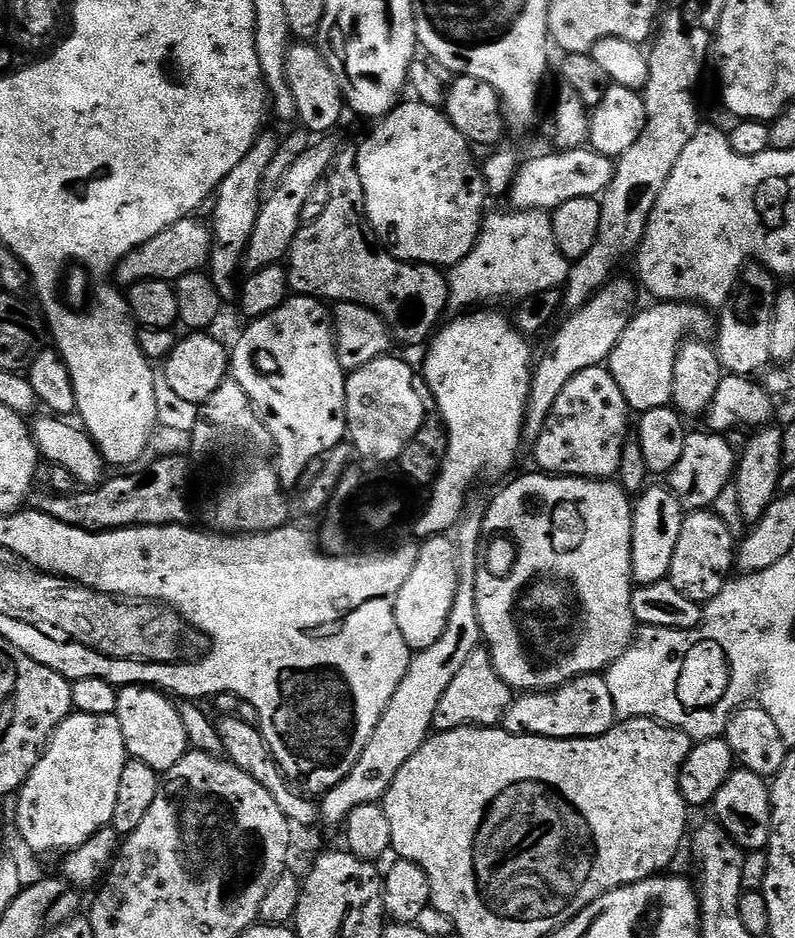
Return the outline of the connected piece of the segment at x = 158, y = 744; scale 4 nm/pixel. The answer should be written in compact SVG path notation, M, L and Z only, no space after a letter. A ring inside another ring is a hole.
M125 684L117 691L115 715L118 722L122 722L122 738L128 747L129 757L133 760L146 762L155 772L167 774L170 769L190 751L188 731L180 717L179 707L158 688L149 688L142 684Z

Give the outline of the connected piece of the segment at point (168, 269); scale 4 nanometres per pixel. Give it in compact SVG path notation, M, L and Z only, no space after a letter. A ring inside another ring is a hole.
M196 218L179 220L174 226L162 230L162 234L154 234L150 242L130 250L130 254L123 256L114 273L114 280L120 286L131 286L143 280L175 282L186 274L201 271L207 265L211 253L212 233L209 225L199 224Z

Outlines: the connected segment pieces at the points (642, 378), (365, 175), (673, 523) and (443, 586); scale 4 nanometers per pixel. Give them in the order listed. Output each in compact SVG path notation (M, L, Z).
M656 302L651 306L633 315L606 361L608 373L618 382L618 390L622 390L622 398L626 398L629 409L636 414L671 405L674 362L680 345L691 336L707 337L707 332L709 335L714 328L713 313L701 305Z
M401 102L379 121L380 124L364 140L364 145L359 145L356 161L358 162L358 174L362 178L362 190L364 191L364 209L368 215L368 222L372 225L372 231L376 233L377 241L396 260L406 260L410 264L432 264L441 270L451 270L455 268L470 250L474 250L476 239L480 233L480 228L484 225L486 209L484 209L484 196L486 197L486 185L481 165L476 164L472 157L473 149L470 147L468 139L459 132L454 125L449 122L447 115L441 109L428 106L419 102Z
M645 487L632 506L632 578L637 585L667 581L670 562L674 562L674 546L678 546L678 534L682 534L686 515L667 487L652 487Z
M444 534L427 537L420 544L418 562L414 562L410 578L406 578L394 602L394 618L398 622L398 630L401 631L406 646L411 648L413 653L426 650L426 646L434 646L434 642L442 638L442 630L446 630L446 618L450 618L450 606L454 606L456 591L458 562L455 546Z

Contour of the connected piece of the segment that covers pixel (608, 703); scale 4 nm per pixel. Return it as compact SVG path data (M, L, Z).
M593 674L579 676L577 680L563 684L561 688L551 692L517 695L511 706L504 712L502 726L515 736L541 736L555 740L585 740L606 734L610 729L616 727L617 723L616 707L610 698L610 686L606 686L603 675Z

